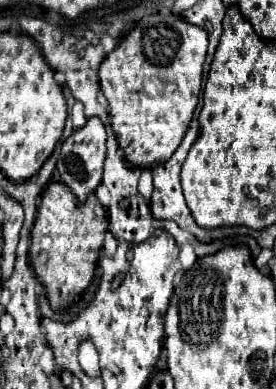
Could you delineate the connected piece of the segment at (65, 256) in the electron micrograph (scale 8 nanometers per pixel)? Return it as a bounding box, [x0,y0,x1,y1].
[29,182,107,312]

